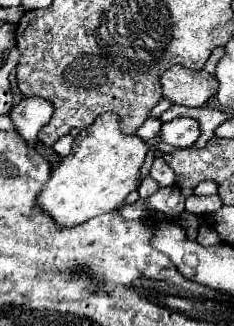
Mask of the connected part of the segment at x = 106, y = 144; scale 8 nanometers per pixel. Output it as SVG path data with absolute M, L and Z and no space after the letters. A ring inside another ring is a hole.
M103 113L91 127L75 137L71 155L57 163L49 183L45 183L37 195L37 207L61 229L81 225L91 217L119 209L125 197L137 189L135 181L147 151L147 143L141 137L121 133L117 115Z

